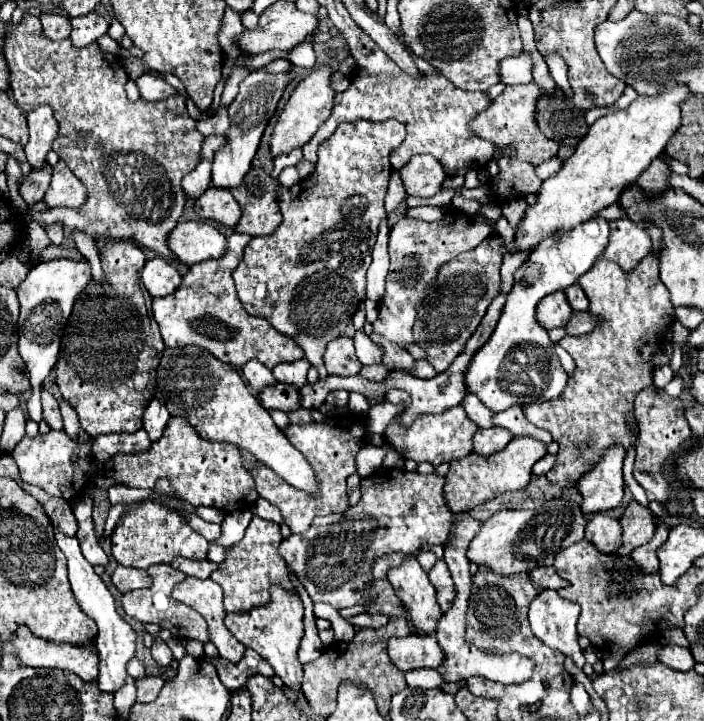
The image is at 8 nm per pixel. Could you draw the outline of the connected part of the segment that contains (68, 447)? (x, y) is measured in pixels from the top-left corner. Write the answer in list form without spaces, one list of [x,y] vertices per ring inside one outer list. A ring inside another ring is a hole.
[[[50,430],[48,434],[38,434],[34,438],[24,436],[20,444],[10,452],[10,456],[16,460],[20,468],[20,476],[26,484],[36,484],[42,490],[46,490],[50,496],[60,496],[66,502],[74,502],[76,498],[84,496],[84,488],[92,482],[90,470],[92,470],[92,452],[90,450],[72,450],[74,444],[92,444],[72,440],[64,430]],[[74,462],[78,466],[74,466]]]

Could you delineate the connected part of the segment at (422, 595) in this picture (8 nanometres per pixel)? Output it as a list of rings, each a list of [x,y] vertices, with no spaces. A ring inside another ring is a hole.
[[[408,558],[402,566],[388,572],[388,582],[396,590],[400,604],[406,608],[410,622],[416,630],[432,634],[442,616],[436,602],[436,590],[428,580],[428,574],[420,568],[416,558]]]

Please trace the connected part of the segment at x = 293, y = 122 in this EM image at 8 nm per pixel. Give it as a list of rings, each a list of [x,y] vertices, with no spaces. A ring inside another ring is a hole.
[[[330,66],[318,68],[296,86],[296,90],[292,92],[290,100],[286,102],[282,114],[276,120],[276,126],[274,126],[274,132],[272,132],[272,138],[270,138],[270,154],[272,156],[280,156],[280,154],[286,154],[294,148],[304,146],[314,136],[318,126],[330,116],[332,100],[334,100],[334,94],[336,94],[330,88],[330,76],[332,76]]]

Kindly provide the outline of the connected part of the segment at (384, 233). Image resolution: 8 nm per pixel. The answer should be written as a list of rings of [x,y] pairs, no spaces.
[[[384,220],[378,228],[378,242],[372,252],[372,264],[368,268],[368,298],[374,302],[380,302],[384,296],[384,278],[388,274],[388,228],[387,220]]]

